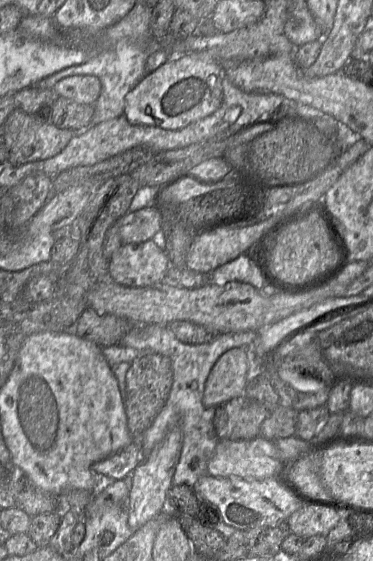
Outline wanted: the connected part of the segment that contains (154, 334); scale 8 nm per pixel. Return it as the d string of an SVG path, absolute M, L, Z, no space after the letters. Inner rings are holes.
M137 324L121 340L120 344L125 346L139 351L163 354L171 359L173 368L171 392L162 411L142 435L142 450L145 459L172 427L176 425L182 427L182 445L173 476L173 486L193 486L200 477L208 474L208 463L213 457L220 439L213 425L215 408L206 408L202 402L207 378L223 353L232 348L252 346L256 335L257 332L252 330L216 334L213 339L205 343L187 344L180 341L167 325Z

